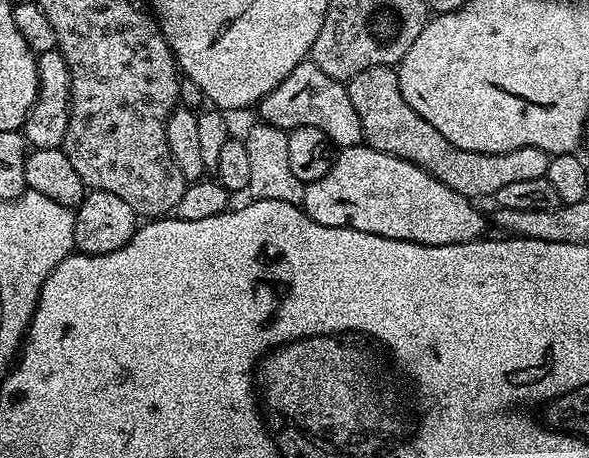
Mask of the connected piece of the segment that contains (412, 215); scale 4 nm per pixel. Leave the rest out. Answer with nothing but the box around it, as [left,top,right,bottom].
[301,144,487,246]

